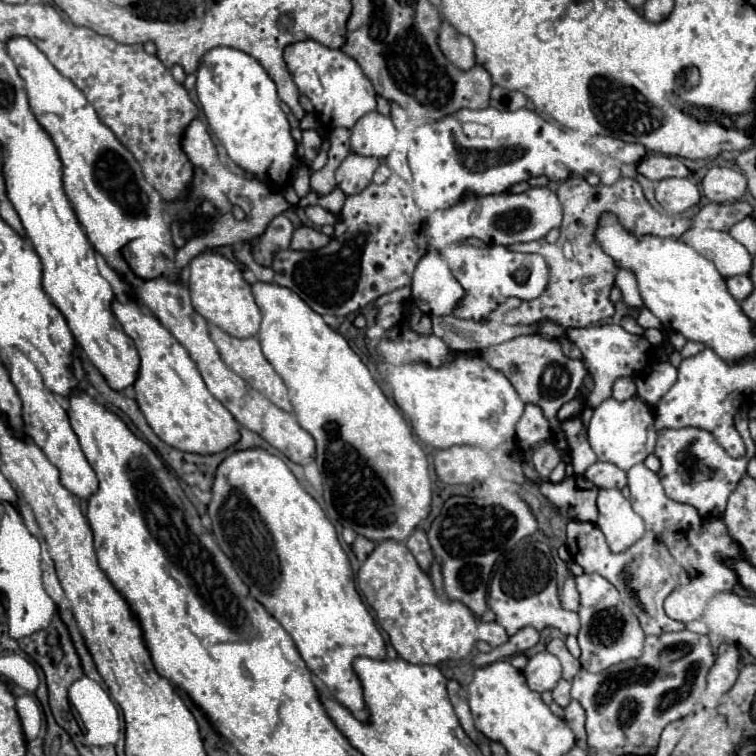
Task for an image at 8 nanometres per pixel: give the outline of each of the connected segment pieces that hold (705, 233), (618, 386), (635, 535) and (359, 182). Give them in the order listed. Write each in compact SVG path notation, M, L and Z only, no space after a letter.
M695 229L689 235L689 245L705 259L713 261L717 271L729 279L733 275L747 275L751 269L751 253L725 231Z
M621 377L621 379L617 379L615 385L613 385L613 397L615 397L617 401L631 399L635 393L637 393L637 389L635 389L635 383L633 383L631 377Z
M601 489L597 497L597 507L597 527L603 531L613 553L625 551L643 537L645 523L633 511L629 499L623 497L619 489Z
M349 153L349 157L337 169L337 187L345 195L357 195L371 183L371 177L377 167L379 159Z

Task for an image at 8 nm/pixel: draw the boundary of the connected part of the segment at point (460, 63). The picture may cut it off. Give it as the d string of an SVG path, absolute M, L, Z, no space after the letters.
M447 21L443 23L439 31L439 45L445 57L449 57L453 65L457 65L457 69L469 71L475 65L475 47L471 39L457 33Z

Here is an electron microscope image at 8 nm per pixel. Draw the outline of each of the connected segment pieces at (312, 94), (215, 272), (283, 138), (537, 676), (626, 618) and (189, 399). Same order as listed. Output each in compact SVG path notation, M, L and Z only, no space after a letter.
M301 41L285 49L285 61L295 79L295 85L299 87L299 93L311 99L323 127L351 129L357 119L361 119L369 111L375 111L377 103L371 81L365 77L357 61L353 61L353 57L345 55L343 51L329 49L315 41Z
M205 251L197 255L191 263L191 279L189 279L189 291L191 291L191 301L193 309L203 315L209 323L217 325L225 333L245 339L245 337L255 337L259 333L259 323L261 323L261 313L259 307L253 299L249 283L243 279L241 269L237 263L225 259L219 253Z
M215 47L201 59L195 89L207 123L225 147L229 159L247 173L253 173L257 179L269 185L269 189L285 191L295 179L301 161L295 153L297 143L291 137L289 121L279 107L275 83L265 73L261 63L243 51Z
M543 651L529 659L523 673L533 691L537 691L537 693L551 691L557 685L557 681L561 679L561 663L557 661L557 657Z
M583 573L575 579L575 583L581 595L581 605L579 605L581 629L577 635L581 647L581 657L579 657L581 667L591 673L599 673L615 663L641 657L645 633L639 627L639 621L629 609L629 605L621 601L619 591L601 575Z
M115 301L113 313L139 351L141 369L133 391L155 435L161 437L161 441L165 441L169 447L199 455L215 455L235 445L241 439L239 423L229 409L225 409L225 405L209 393L185 347L159 323L157 317L141 313L135 301Z

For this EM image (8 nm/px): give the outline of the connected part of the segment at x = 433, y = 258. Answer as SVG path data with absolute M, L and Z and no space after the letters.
M437 251L427 253L413 273L411 301L427 315L451 315L465 291Z

